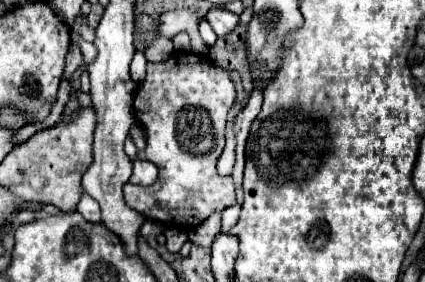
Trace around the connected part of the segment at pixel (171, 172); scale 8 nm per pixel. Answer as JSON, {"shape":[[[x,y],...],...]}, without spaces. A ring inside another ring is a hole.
{"shape":[[[182,51],[170,55],[166,61],[148,63],[146,79],[140,83],[134,97],[134,115],[142,125],[142,129],[146,131],[146,149],[140,151],[138,157],[144,161],[152,161],[158,167],[158,181],[152,187],[126,183],[124,199],[128,207],[164,225],[194,229],[202,221],[206,221],[212,213],[220,213],[236,203],[232,177],[220,177],[216,171],[216,161],[224,151],[226,115],[234,99],[236,99],[236,89],[228,73],[202,55]]]}

